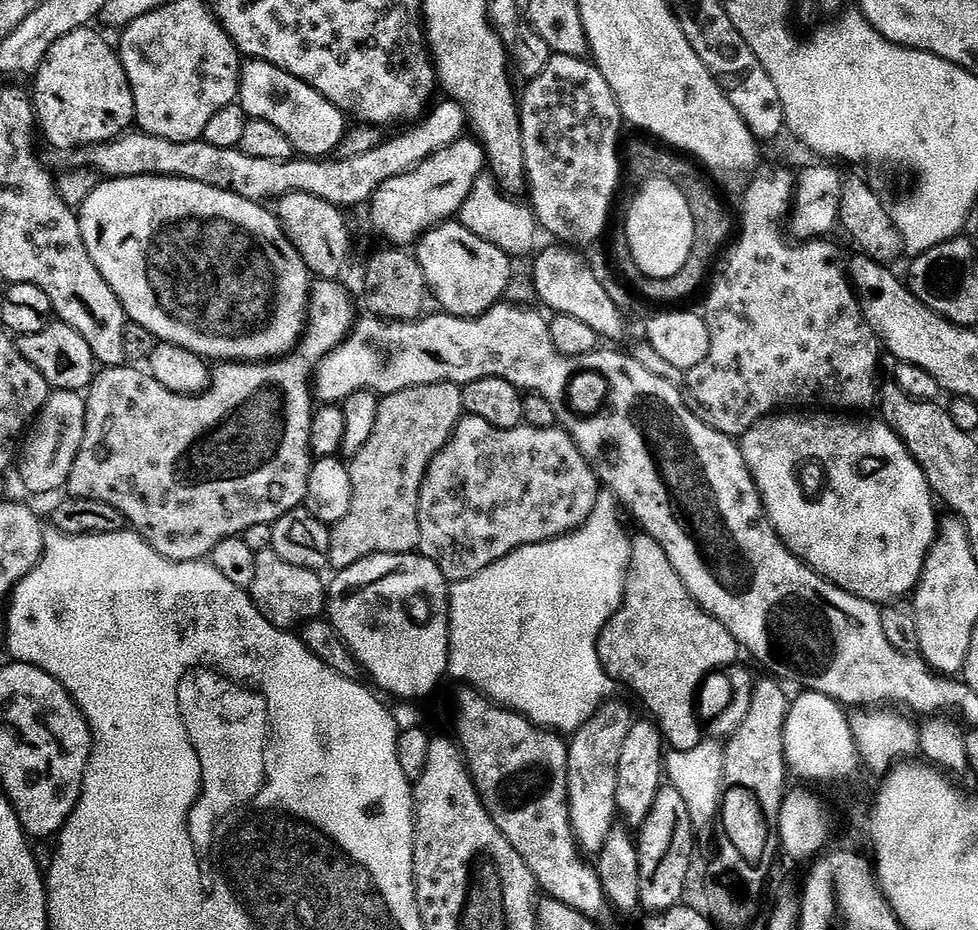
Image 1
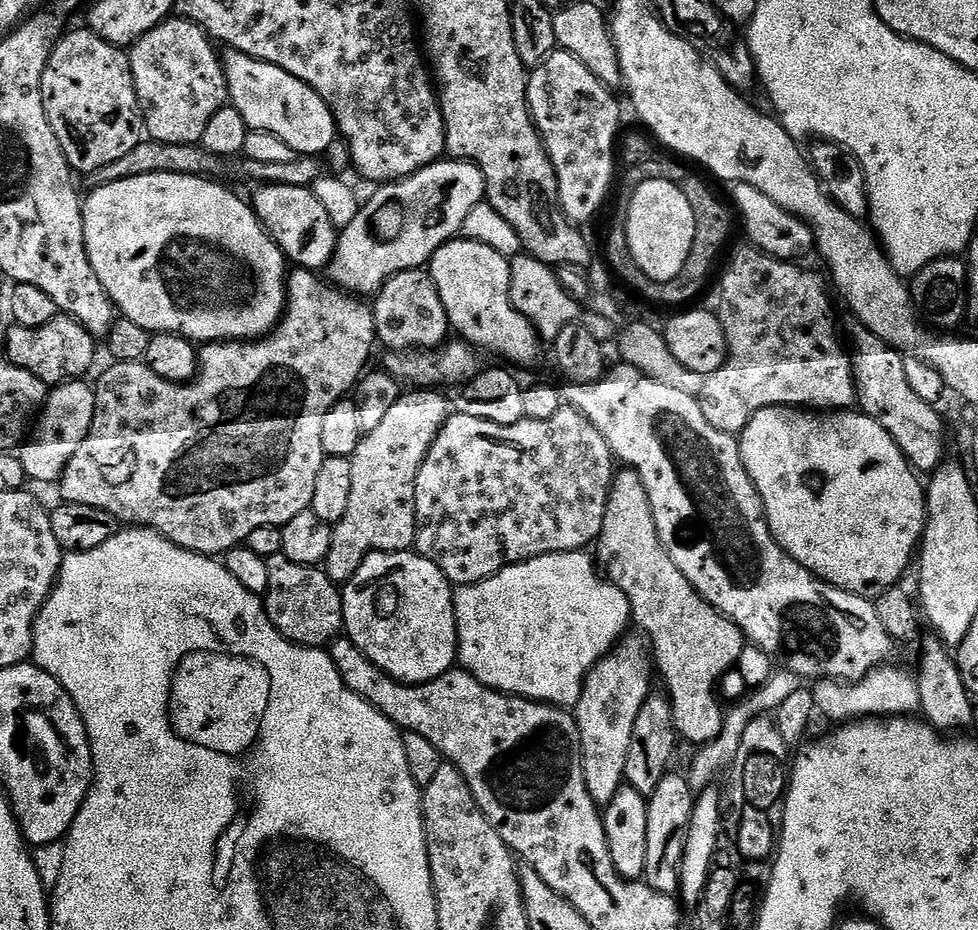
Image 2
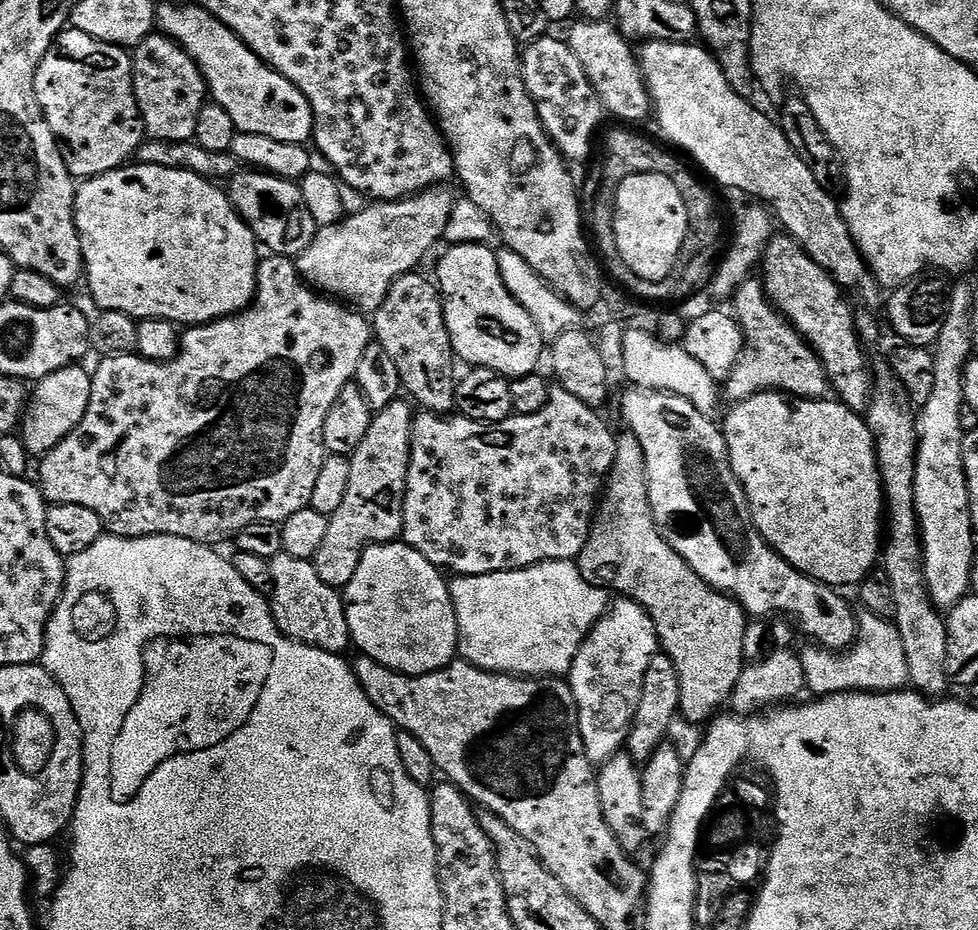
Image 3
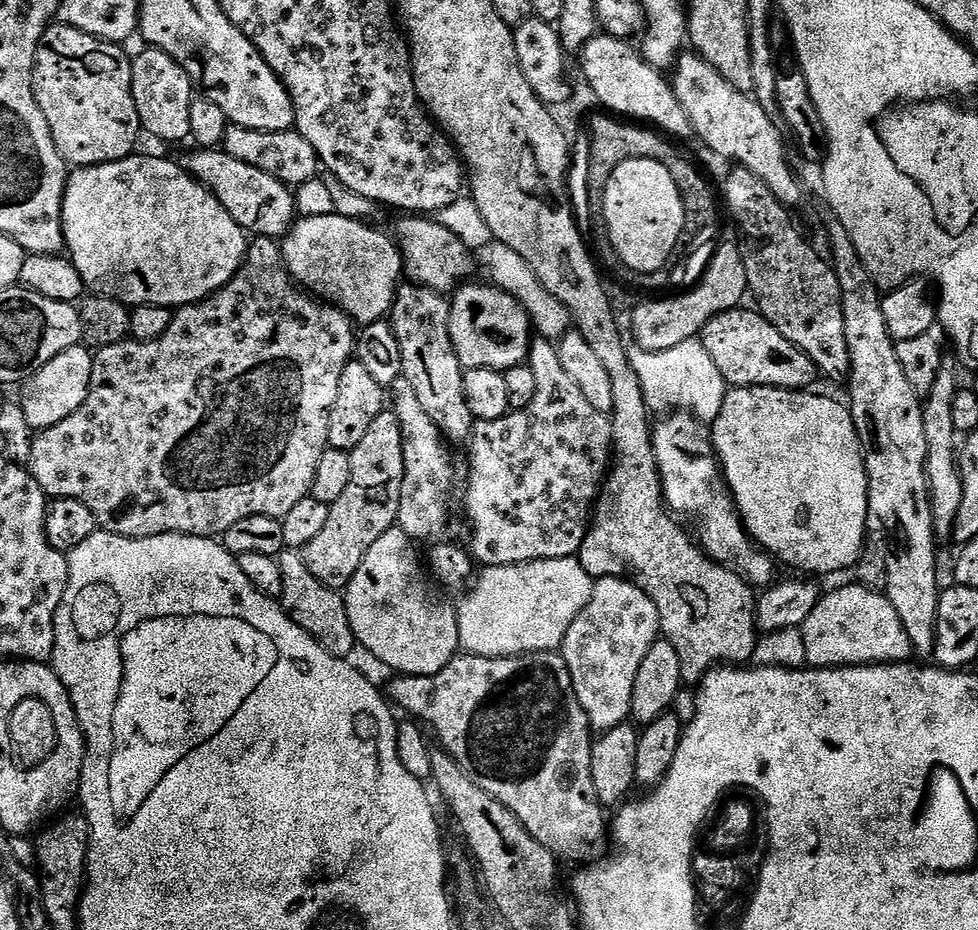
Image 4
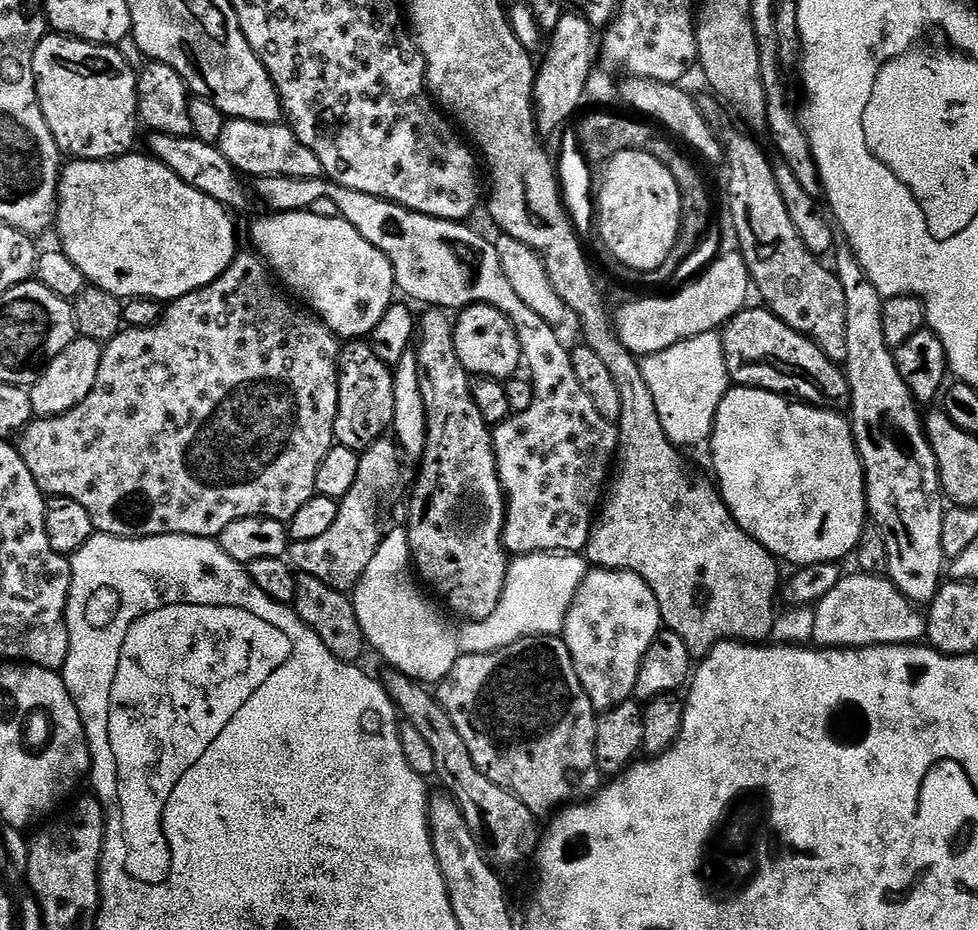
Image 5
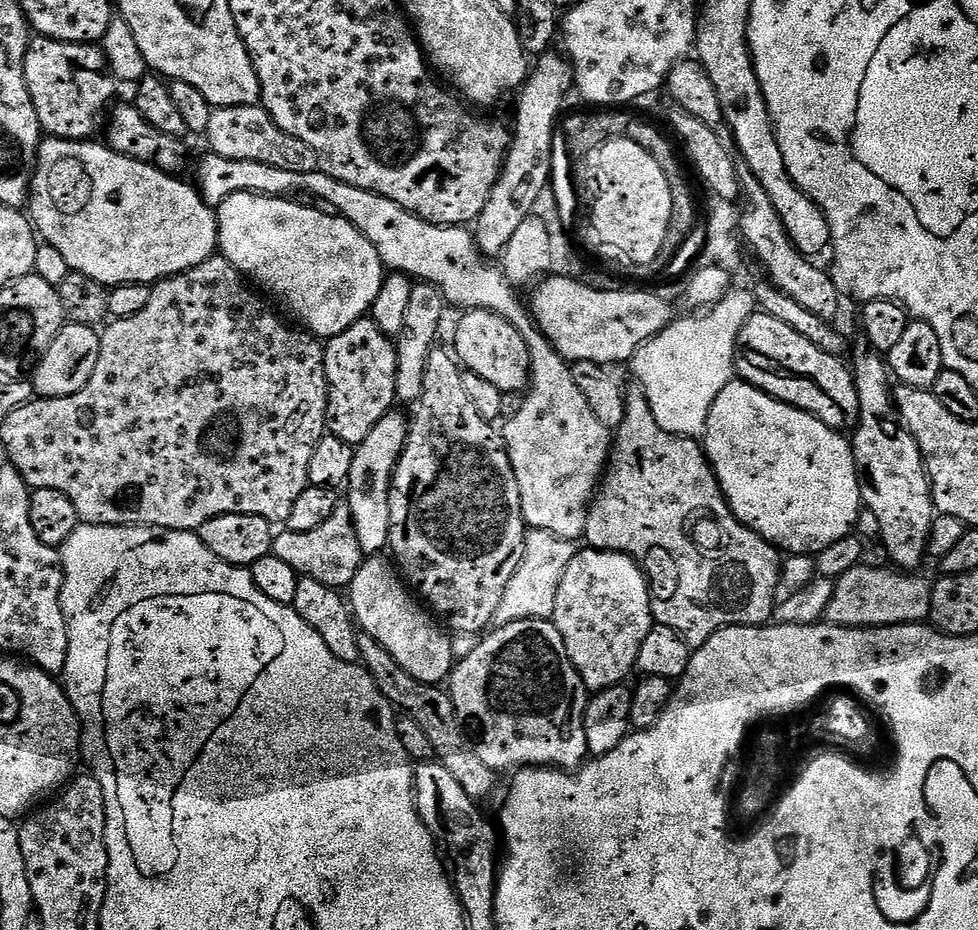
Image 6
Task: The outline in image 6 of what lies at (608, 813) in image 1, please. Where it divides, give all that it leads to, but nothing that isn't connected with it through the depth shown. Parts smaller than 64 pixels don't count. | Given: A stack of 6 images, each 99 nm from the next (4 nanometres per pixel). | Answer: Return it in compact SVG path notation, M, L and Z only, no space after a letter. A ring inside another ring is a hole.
M585 547L583 550L577 551L576 557L566 568L566 574L562 576L562 582L558 588L558 598L555 599L554 614L550 619L555 624L558 634L562 634L562 642L566 642L566 654L570 654L570 662L574 662L574 666L582 678L582 682L588 687L589 693L595 694L607 688L623 685L627 681L624 679L636 672L636 663L638 654L642 650L642 642L646 642L646 636L650 634L650 630L654 626L654 597L650 581L644 569L625 552L603 552L597 548Z

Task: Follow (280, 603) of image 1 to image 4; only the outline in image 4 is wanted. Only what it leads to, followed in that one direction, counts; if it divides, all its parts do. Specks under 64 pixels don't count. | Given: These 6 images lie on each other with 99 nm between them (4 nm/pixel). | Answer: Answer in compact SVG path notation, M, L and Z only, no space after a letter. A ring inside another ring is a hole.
M285 550L278 557L282 570L284 594L282 607L292 621L306 634L310 634L332 656L351 657L352 651L357 651L358 641L350 624L348 611L344 605L344 597L335 588L327 588L306 566L303 555L296 550Z

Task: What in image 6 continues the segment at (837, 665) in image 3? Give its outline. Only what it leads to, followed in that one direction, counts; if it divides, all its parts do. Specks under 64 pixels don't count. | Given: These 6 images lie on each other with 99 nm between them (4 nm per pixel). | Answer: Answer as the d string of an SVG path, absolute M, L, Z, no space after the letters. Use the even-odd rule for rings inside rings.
M861 564L840 576L835 583L835 593L826 613L827 619L848 628L883 628L927 621L932 613L931 581L892 572Z

